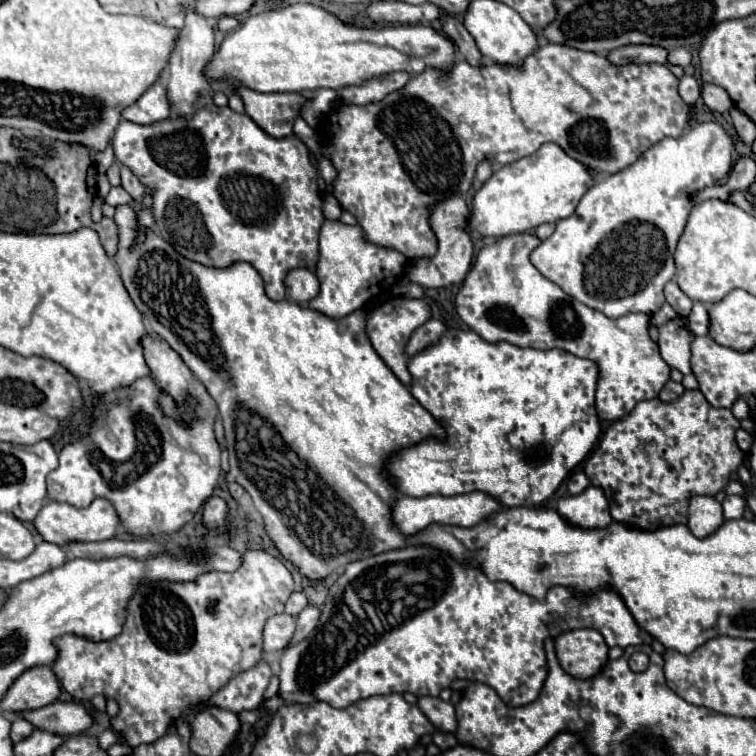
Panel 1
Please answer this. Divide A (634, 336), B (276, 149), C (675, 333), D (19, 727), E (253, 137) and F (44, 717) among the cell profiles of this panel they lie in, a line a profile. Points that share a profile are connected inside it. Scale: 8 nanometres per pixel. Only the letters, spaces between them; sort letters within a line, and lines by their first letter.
A
B E
C
D
F

